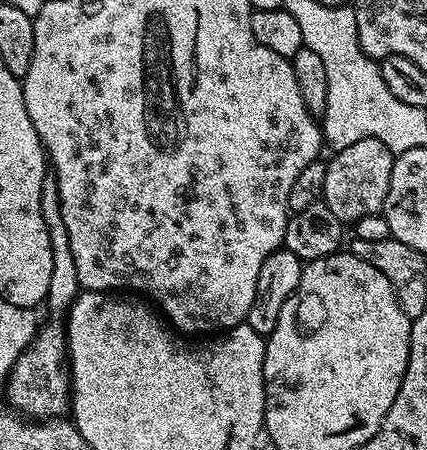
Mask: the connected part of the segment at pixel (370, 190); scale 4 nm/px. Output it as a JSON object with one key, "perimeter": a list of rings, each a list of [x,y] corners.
{"perimeter":[[[367,138],[354,140],[346,148],[335,151],[327,159],[326,184],[322,201],[338,220],[345,224],[355,224],[362,220],[362,216],[370,216],[383,211],[384,202],[390,192],[390,176],[393,162],[393,153],[382,140]]]}

